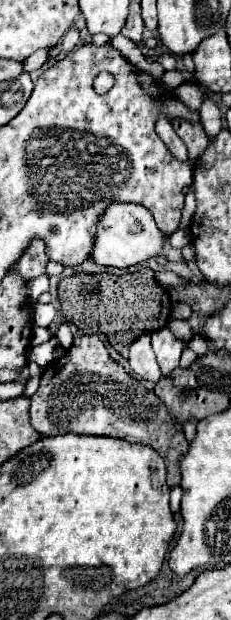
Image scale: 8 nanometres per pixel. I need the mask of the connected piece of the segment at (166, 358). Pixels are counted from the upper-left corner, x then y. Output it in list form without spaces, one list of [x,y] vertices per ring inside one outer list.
[[[168,327],[152,333],[152,347],[158,359],[158,365],[162,369],[162,375],[170,375],[179,367],[182,343],[170,333]]]

